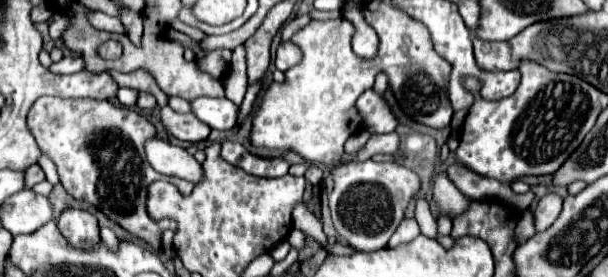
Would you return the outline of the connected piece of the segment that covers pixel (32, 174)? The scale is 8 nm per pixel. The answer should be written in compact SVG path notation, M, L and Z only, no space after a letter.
M33 164L31 168L27 168L27 172L25 172L25 182L27 182L27 188L31 188L33 184L43 182L43 180L45 180L45 172L43 172L37 164Z

